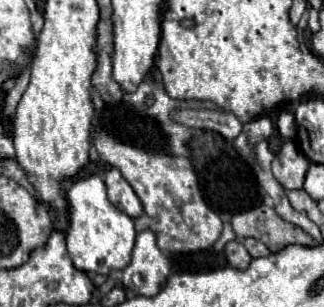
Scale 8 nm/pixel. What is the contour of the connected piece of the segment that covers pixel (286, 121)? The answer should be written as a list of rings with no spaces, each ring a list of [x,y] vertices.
[[[280,113],[278,121],[276,121],[276,127],[278,127],[278,131],[280,131],[280,135],[284,139],[292,137],[294,135],[294,131],[292,131],[292,115],[290,113]]]

